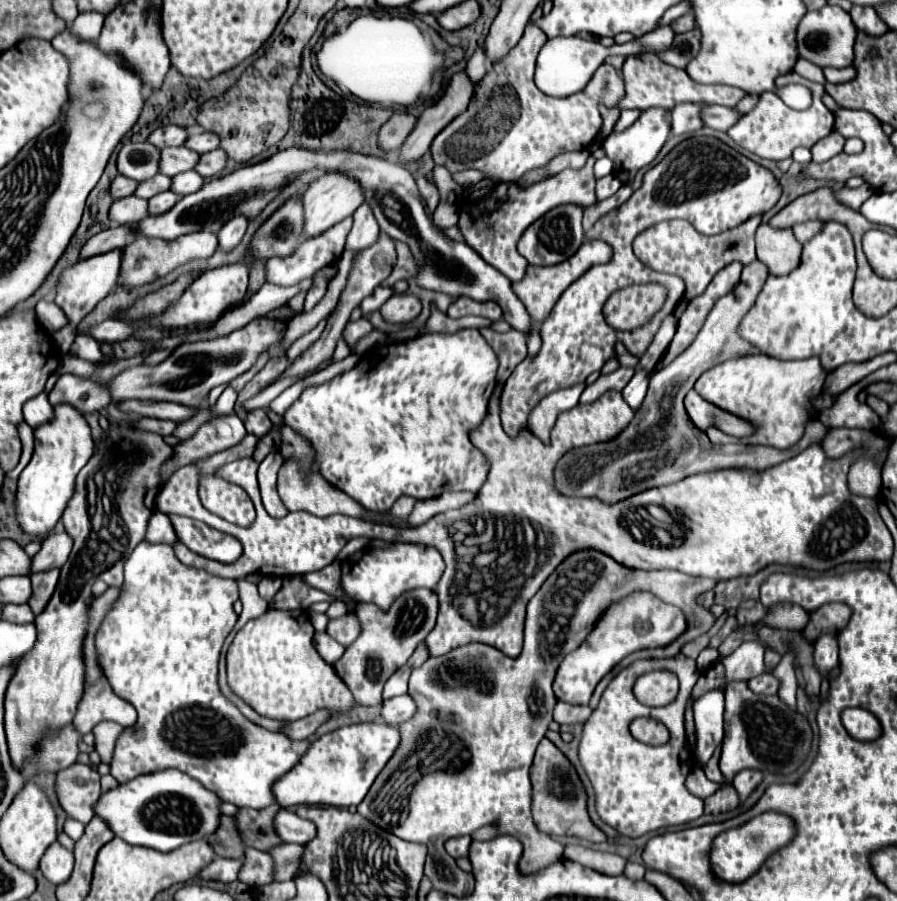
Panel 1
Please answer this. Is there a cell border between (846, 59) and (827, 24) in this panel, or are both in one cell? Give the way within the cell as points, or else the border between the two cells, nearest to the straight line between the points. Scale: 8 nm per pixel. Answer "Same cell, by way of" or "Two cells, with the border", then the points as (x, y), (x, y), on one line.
Same cell, by way of (836, 42)

